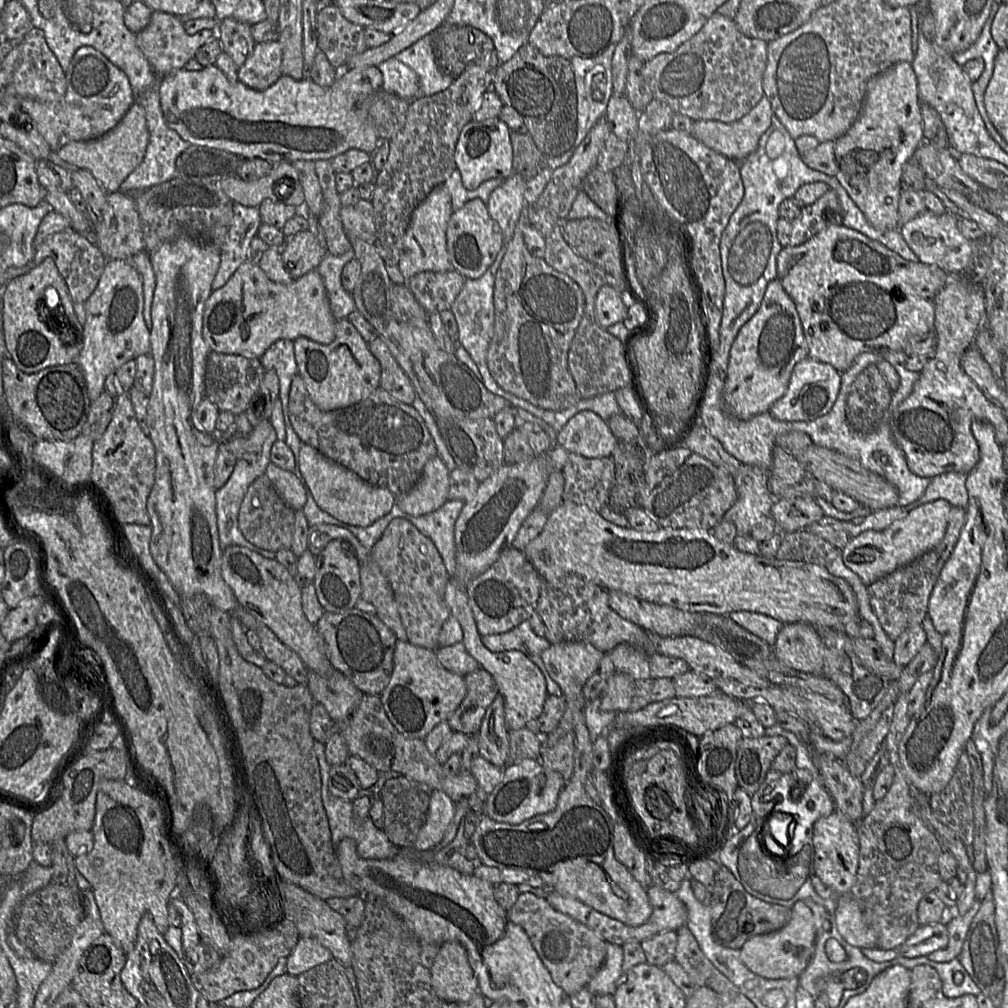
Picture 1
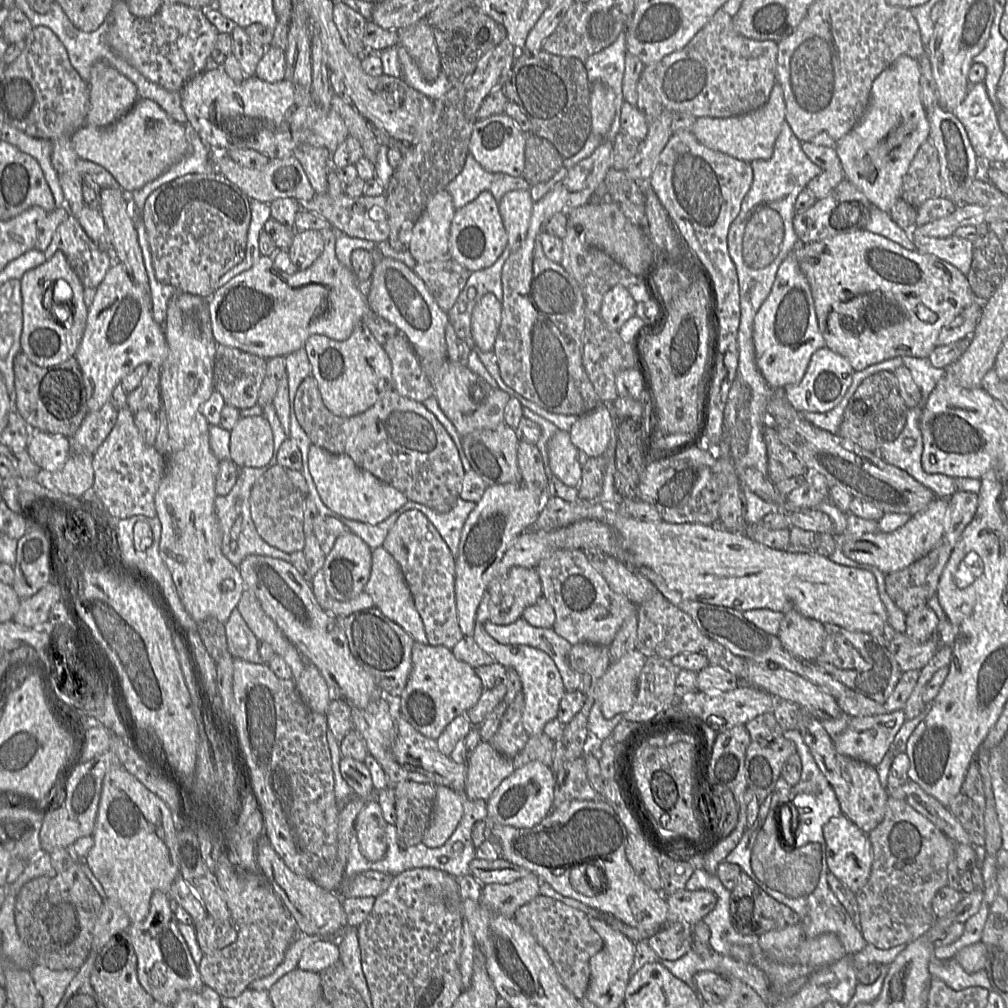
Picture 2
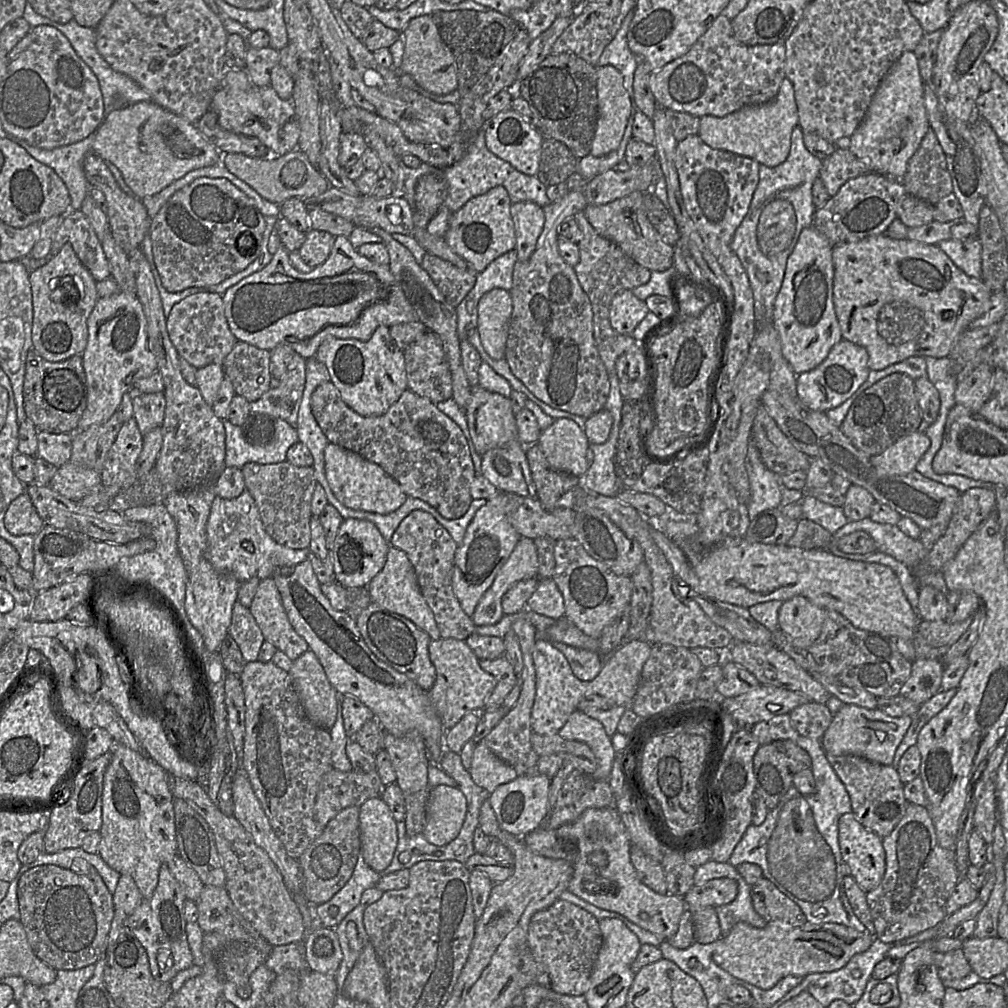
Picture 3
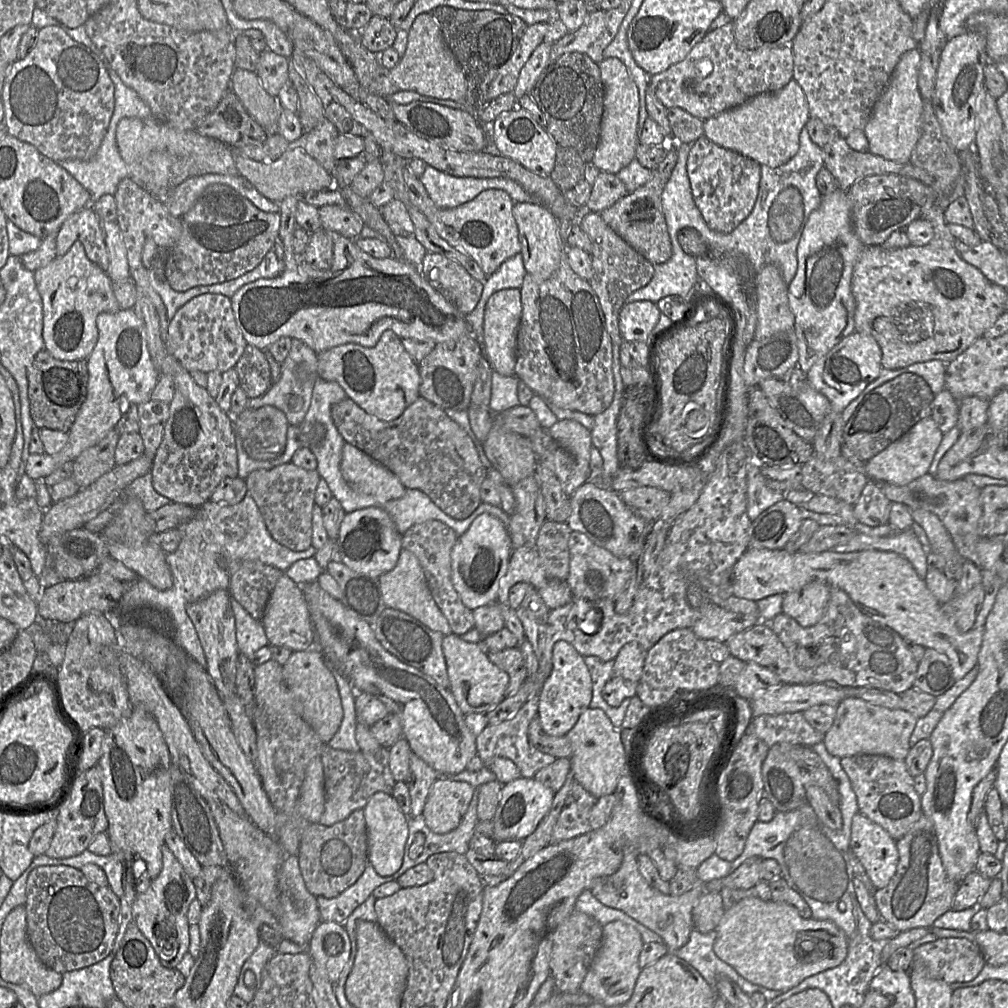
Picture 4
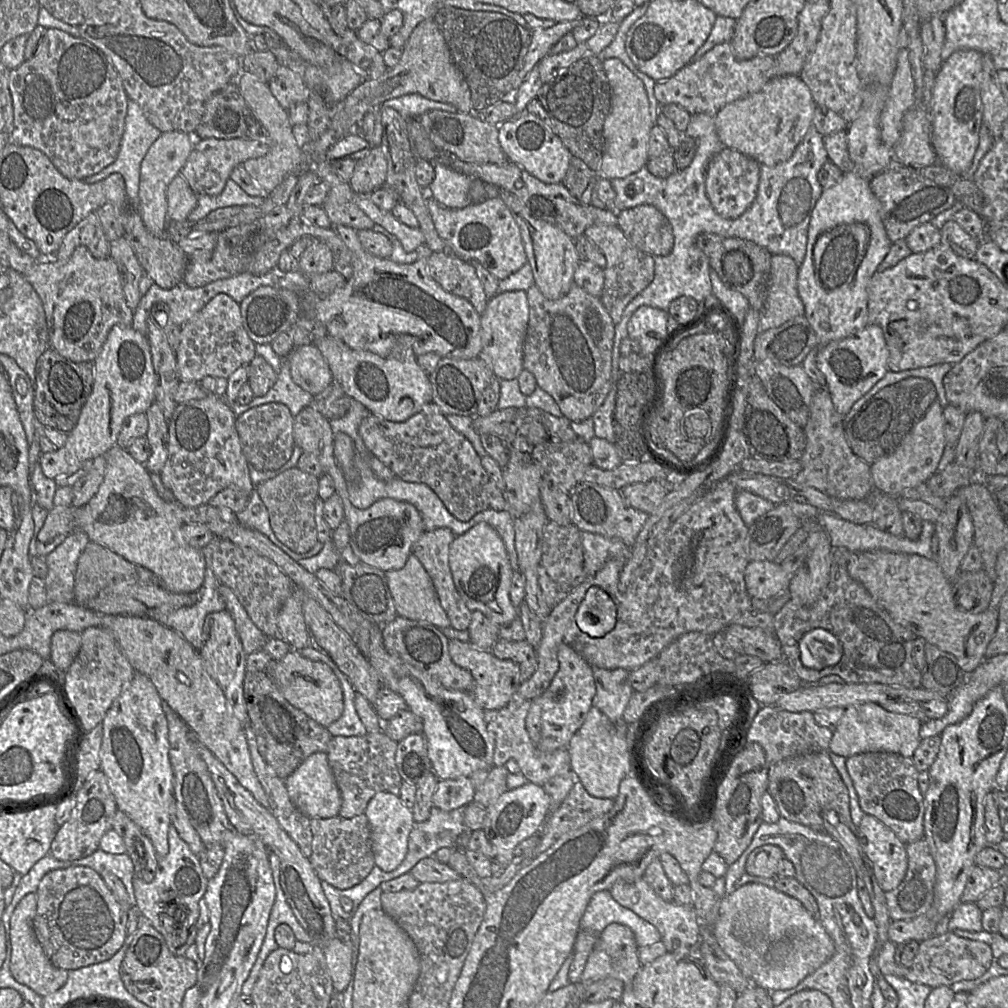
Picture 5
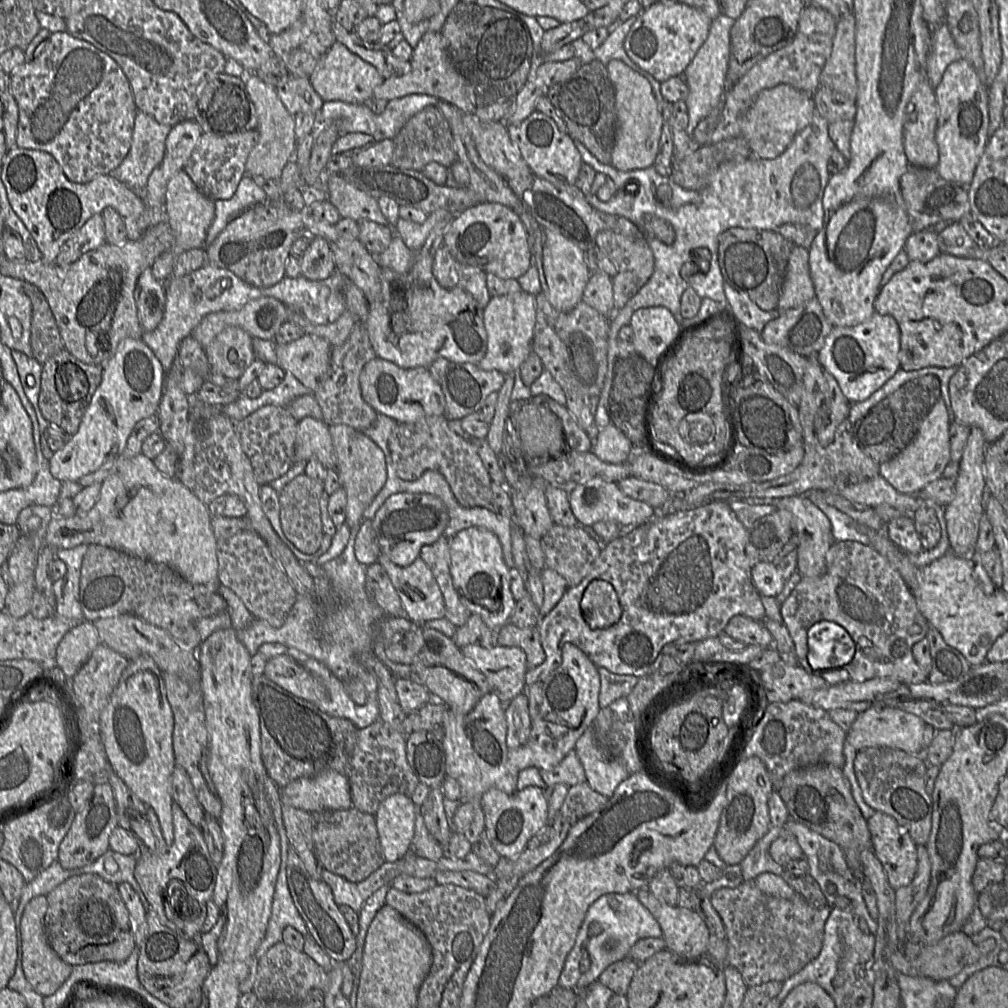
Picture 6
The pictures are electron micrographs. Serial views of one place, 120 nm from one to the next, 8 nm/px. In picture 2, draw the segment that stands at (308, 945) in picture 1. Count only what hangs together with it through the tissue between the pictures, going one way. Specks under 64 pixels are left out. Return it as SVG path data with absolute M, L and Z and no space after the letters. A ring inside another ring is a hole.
M321 939L303 951L297 967L319 973L338 961L339 957L338 942L333 939Z

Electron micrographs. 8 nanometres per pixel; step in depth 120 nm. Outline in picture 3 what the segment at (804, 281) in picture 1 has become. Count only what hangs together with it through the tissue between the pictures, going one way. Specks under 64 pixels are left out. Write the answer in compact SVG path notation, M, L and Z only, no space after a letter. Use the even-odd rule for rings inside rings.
M881 234L869 236L854 242L834 245L832 258L834 264L833 302L841 328L842 339L863 346L867 350L868 367L873 371L884 369L910 357L948 357L955 340L968 329L972 321L980 317L988 309L993 295L981 279L965 274L953 263L948 255L935 244L924 244L909 239L897 240L885 234Z

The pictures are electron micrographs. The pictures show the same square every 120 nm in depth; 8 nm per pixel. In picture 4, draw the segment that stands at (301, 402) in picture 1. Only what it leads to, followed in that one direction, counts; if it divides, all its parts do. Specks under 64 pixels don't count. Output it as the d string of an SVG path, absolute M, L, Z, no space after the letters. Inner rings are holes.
M420 396L400 417L383 421L368 414L351 398L334 404L331 416L344 440L392 471L407 489L419 489L447 515L463 520L482 502L480 487L487 477L473 441L436 404Z

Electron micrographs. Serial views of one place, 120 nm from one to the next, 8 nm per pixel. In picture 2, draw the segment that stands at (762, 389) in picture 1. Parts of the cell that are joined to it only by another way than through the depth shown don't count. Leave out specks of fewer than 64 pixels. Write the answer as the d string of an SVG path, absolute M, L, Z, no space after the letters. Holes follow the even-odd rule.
M792 251L780 265L771 292L753 322L756 364L768 385L784 388L799 383L815 351L825 347L809 282Z

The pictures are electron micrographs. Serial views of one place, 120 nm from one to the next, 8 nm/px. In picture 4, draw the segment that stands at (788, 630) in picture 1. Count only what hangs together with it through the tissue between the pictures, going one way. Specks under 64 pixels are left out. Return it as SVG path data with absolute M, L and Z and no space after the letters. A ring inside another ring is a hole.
M819 581L811 582L801 590L783 595L782 613L802 627L813 626L822 618L829 595L828 585Z

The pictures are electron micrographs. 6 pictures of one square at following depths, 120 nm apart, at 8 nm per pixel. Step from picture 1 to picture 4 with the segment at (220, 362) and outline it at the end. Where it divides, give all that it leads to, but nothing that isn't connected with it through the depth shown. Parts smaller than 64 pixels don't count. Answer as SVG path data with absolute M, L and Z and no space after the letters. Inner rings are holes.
M247 345L234 369L239 378L239 386L249 399L263 396L272 385L271 369L265 352Z

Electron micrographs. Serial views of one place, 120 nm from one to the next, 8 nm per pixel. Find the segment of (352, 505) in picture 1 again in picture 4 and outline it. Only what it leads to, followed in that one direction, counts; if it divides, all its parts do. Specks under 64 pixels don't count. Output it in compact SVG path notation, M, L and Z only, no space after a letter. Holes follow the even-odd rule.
M347 442L343 446L340 470L353 489L375 496L379 502L399 499L407 489L387 467Z

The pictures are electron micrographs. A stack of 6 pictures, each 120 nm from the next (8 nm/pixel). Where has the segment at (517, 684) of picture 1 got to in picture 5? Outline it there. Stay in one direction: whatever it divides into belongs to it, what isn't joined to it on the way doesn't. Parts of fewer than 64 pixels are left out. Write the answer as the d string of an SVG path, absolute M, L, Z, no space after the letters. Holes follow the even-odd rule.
M566 644L557 648L559 668L548 688L539 697L541 706L541 739L535 745L542 752L566 748L574 733L580 728L592 707L595 682L591 666Z

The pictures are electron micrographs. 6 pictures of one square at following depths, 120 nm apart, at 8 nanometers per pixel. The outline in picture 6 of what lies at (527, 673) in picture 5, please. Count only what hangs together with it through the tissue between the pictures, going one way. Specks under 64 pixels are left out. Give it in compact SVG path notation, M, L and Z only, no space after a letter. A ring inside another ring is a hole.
M507 622L496 632L495 643L500 646L521 648L526 654L528 670L539 666L545 660L538 626L518 628L512 623Z

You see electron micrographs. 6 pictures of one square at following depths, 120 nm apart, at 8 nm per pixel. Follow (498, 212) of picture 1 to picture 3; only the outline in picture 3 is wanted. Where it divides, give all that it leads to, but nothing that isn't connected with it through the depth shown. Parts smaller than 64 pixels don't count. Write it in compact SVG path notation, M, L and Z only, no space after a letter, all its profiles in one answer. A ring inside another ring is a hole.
M522 201L512 203L510 212L515 228L518 261L526 261L534 252L543 230L544 211L534 202Z

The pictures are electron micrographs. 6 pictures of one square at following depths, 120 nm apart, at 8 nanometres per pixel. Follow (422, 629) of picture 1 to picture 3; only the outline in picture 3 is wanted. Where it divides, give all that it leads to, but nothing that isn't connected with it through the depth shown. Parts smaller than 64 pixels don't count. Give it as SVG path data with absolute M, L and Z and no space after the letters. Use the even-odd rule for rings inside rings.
M414 510L401 521L389 543L405 552L411 561L420 591L434 614L440 637L465 641L474 633L476 625L463 611L453 591L454 559L459 545L449 532L431 514Z

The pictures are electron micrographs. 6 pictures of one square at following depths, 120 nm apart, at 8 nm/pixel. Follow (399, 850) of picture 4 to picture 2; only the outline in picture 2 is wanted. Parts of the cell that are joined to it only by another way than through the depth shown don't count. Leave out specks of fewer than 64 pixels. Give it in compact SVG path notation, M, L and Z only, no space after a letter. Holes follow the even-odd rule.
M366 801L355 820L355 835L363 856L369 861L378 861L386 854L386 825L379 803Z

